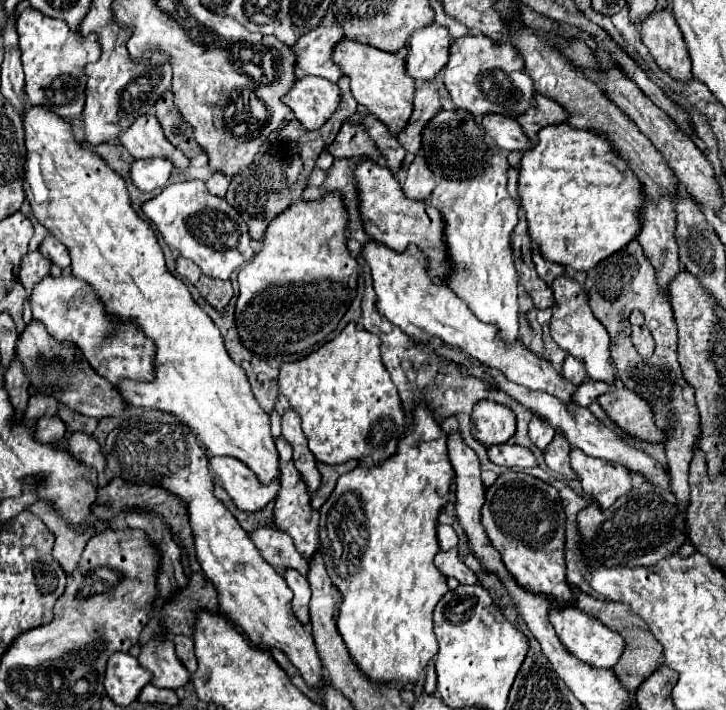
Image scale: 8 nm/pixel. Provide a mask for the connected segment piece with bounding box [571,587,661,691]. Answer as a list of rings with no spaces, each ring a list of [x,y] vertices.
[[[571,587],[571,589],[573,589],[573,593],[577,595],[577,599],[573,601],[573,607],[577,607],[577,609],[581,609],[583,613],[587,613],[587,615],[599,619],[605,627],[609,627],[611,631],[615,631],[615,633],[619,633],[619,635],[623,637],[623,641],[625,641],[625,651],[623,651],[623,657],[615,663],[613,671],[615,671],[617,679],[621,681],[621,685],[627,687],[627,691],[635,691],[635,689],[641,685],[641,681],[643,681],[645,677],[649,677],[649,675],[659,667],[661,645],[657,643],[657,639],[651,637],[651,633],[647,631],[649,627],[645,627],[645,621],[643,621],[641,617],[633,615],[633,613],[629,611],[629,607],[625,607],[625,605],[621,605],[621,603],[611,603],[611,601],[605,605],[603,601],[599,601],[599,599],[595,599],[595,597],[591,597],[591,595],[585,595],[579,587]]]

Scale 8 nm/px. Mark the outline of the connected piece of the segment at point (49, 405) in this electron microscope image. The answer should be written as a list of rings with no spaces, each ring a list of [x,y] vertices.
[[[33,395],[29,399],[27,411],[25,411],[25,419],[35,421],[43,415],[57,415],[57,401],[53,397],[45,397],[45,395]]]

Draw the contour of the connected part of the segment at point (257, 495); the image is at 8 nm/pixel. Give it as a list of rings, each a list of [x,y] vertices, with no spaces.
[[[211,457],[209,467],[233,503],[243,511],[257,511],[265,507],[279,491],[279,481],[271,483],[269,487],[261,487],[253,471],[249,471],[249,467],[245,467],[245,463],[239,459]]]

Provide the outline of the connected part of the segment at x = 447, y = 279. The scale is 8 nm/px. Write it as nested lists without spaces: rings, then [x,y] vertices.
[[[489,147],[485,175],[475,177],[471,181],[439,181],[431,193],[429,203],[443,215],[443,241],[447,247],[447,261],[451,265],[451,273],[443,277],[443,283],[467,303],[467,307],[477,315],[479,321],[491,323],[497,327],[497,335],[505,343],[519,341],[519,305],[517,305],[517,273],[513,265],[513,247],[511,233],[519,221],[519,205],[507,193],[507,169],[509,163],[505,155],[497,151],[497,147]]]

